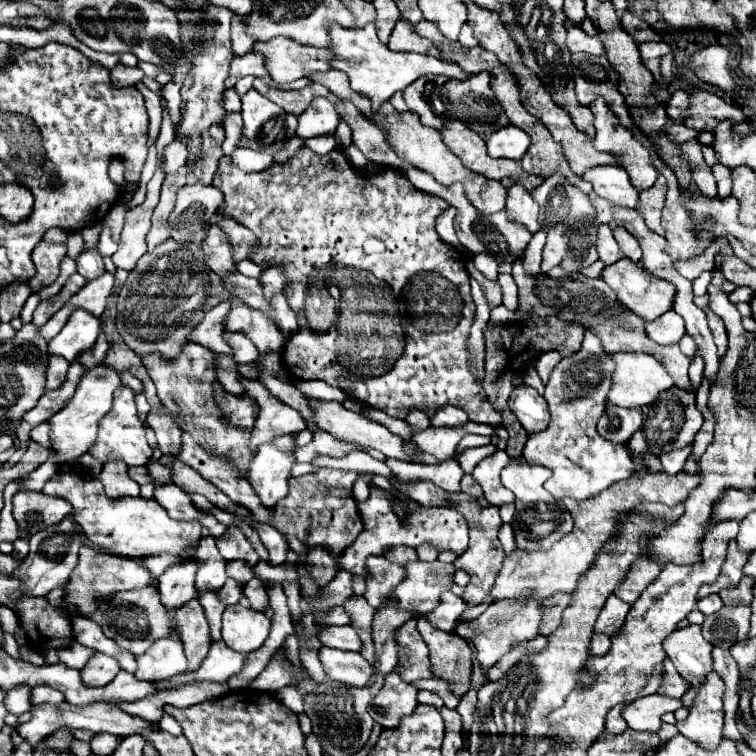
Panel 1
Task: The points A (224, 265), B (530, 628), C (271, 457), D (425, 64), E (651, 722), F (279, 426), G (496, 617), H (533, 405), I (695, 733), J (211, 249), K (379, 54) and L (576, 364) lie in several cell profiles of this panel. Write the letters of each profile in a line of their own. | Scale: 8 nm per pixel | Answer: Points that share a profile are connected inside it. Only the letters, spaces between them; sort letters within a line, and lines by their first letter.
A J
B G
C
D K
E
F
H
I
L

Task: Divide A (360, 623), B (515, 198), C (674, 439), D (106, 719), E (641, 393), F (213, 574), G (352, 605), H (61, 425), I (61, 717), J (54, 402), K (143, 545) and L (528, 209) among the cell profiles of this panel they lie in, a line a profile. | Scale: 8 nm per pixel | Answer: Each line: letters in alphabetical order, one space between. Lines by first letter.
A G
B L
C
D I
E
F
H
J
K

